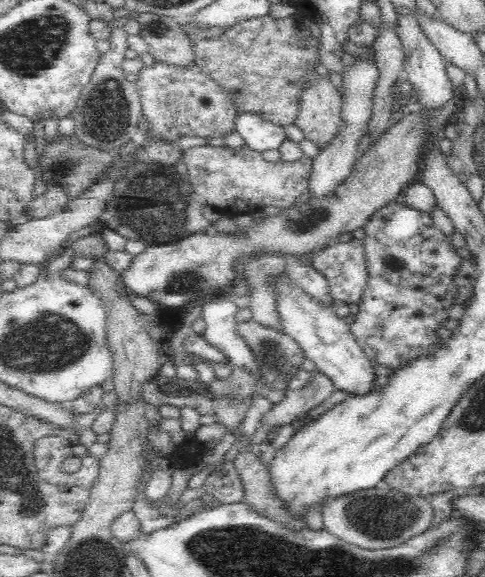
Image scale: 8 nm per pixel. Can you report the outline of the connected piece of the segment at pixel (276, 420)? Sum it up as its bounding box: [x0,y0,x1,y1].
[260,372,336,430]

